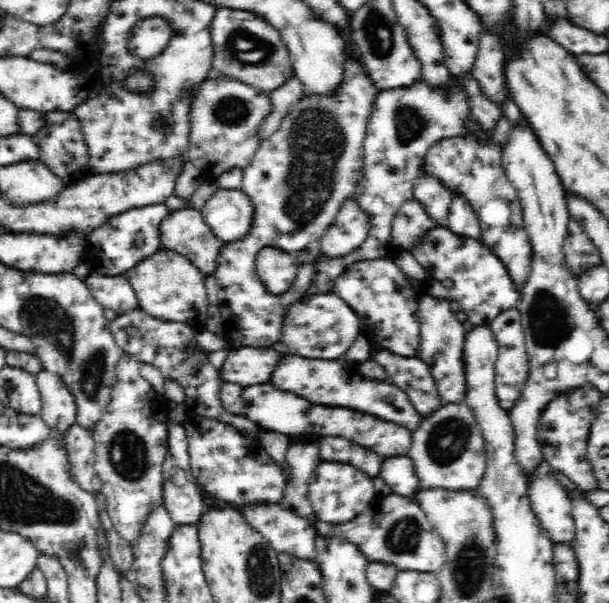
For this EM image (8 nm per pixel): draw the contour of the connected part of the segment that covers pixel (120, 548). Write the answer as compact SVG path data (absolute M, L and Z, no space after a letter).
M98 493L95 496L95 501L99 507L99 518L102 521L104 530L108 533L108 543L110 543L110 555L112 555L112 561L114 561L114 567L120 574L124 574L130 569L133 564L133 551L131 544L128 544L124 538L120 537L120 534L114 529L108 513L106 513L106 501L104 501L104 495Z

